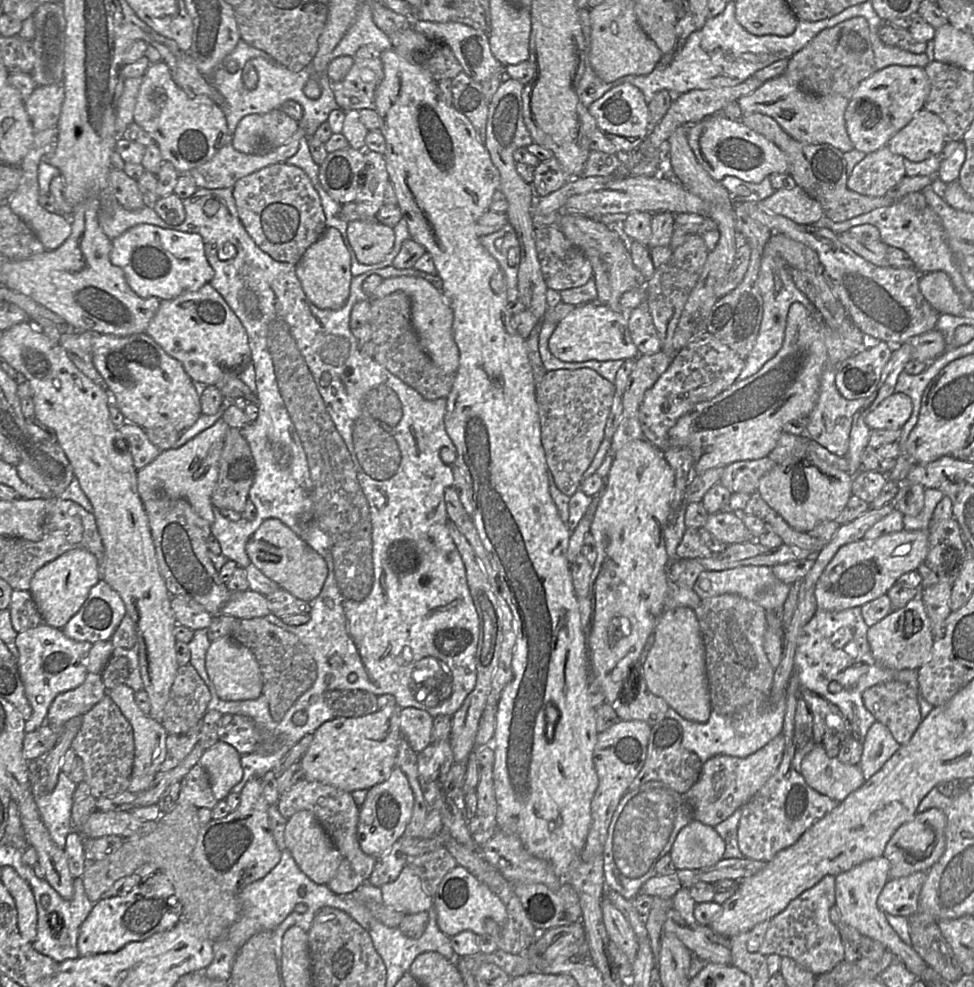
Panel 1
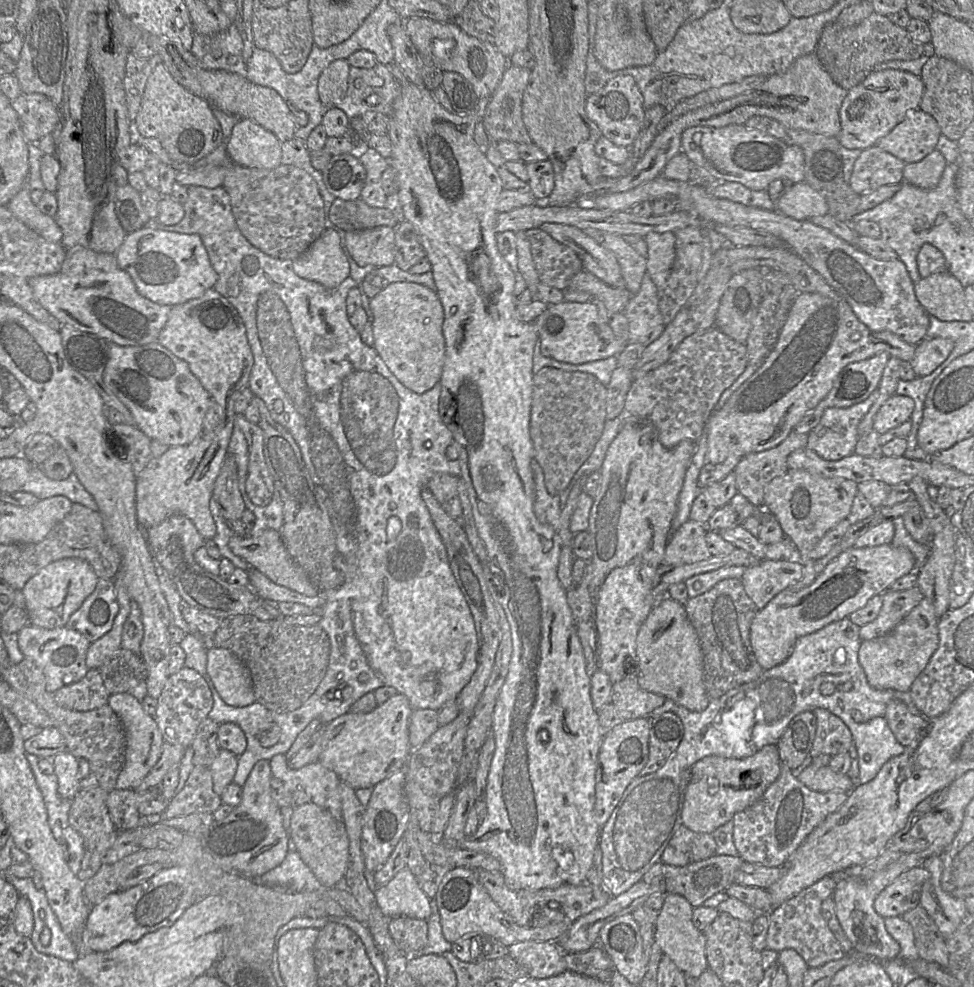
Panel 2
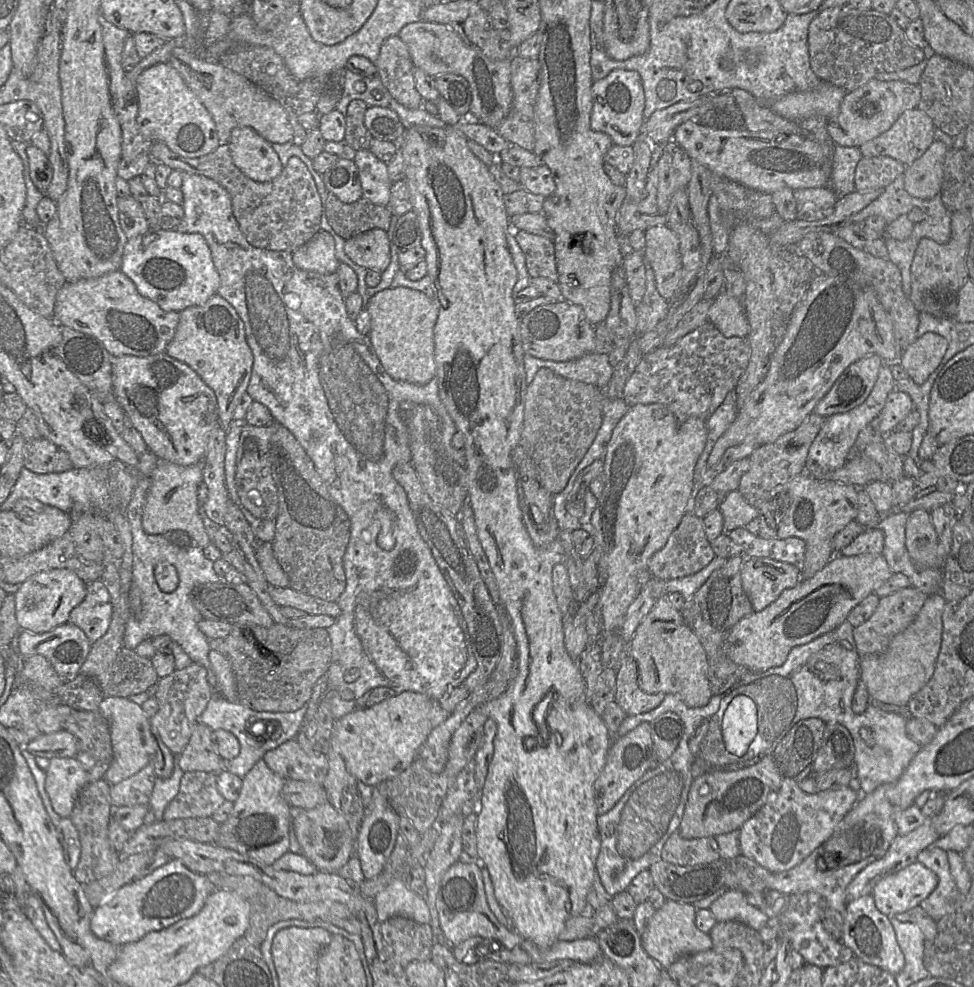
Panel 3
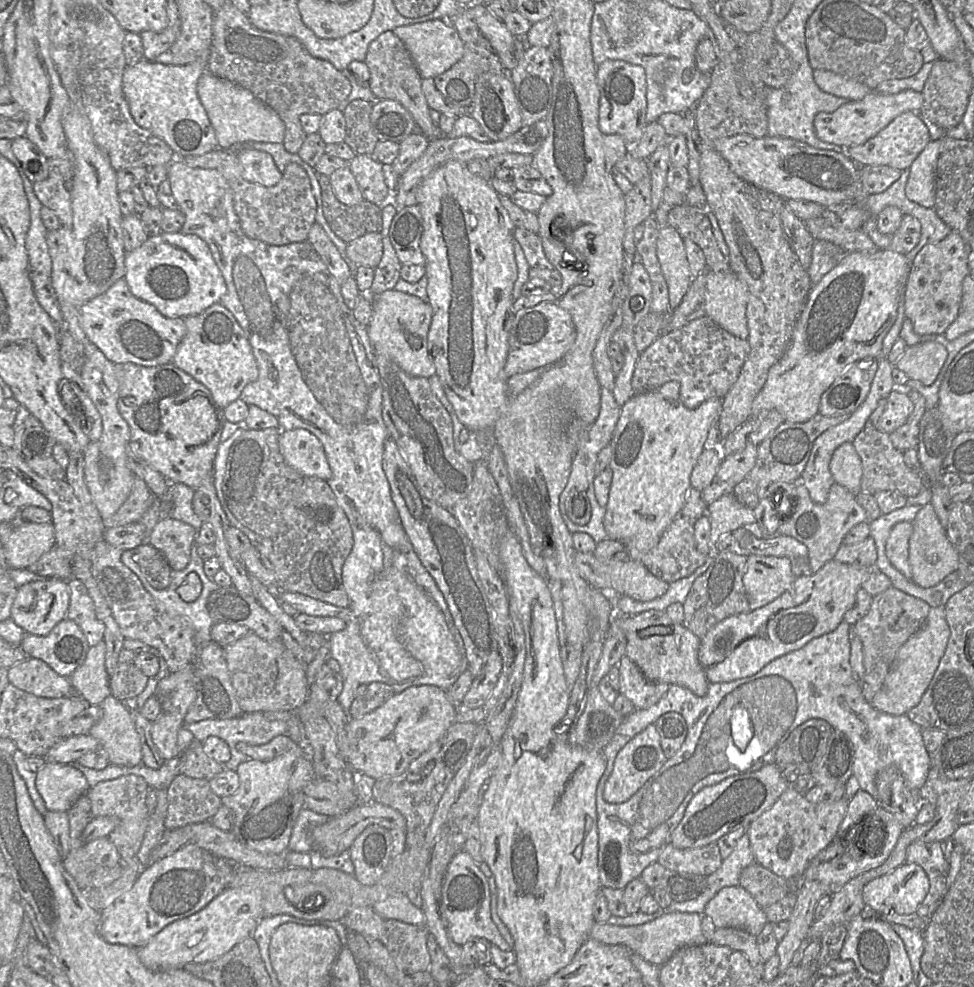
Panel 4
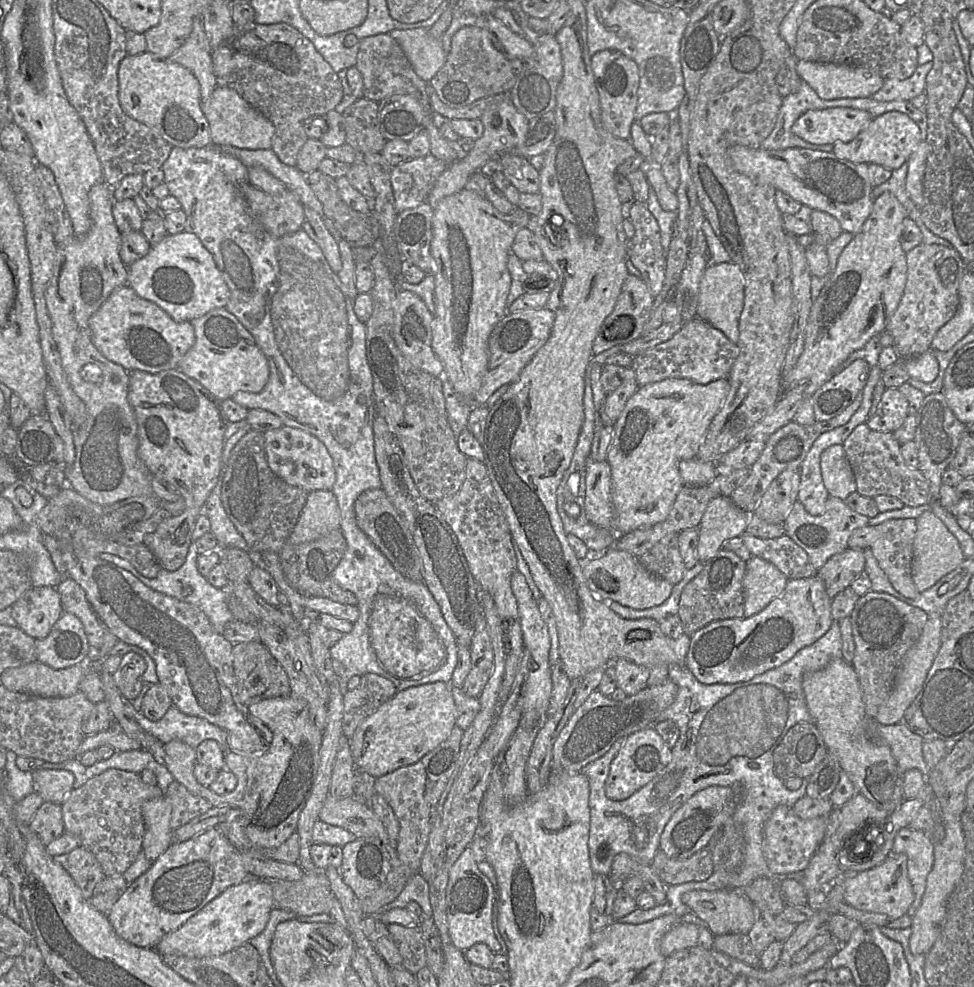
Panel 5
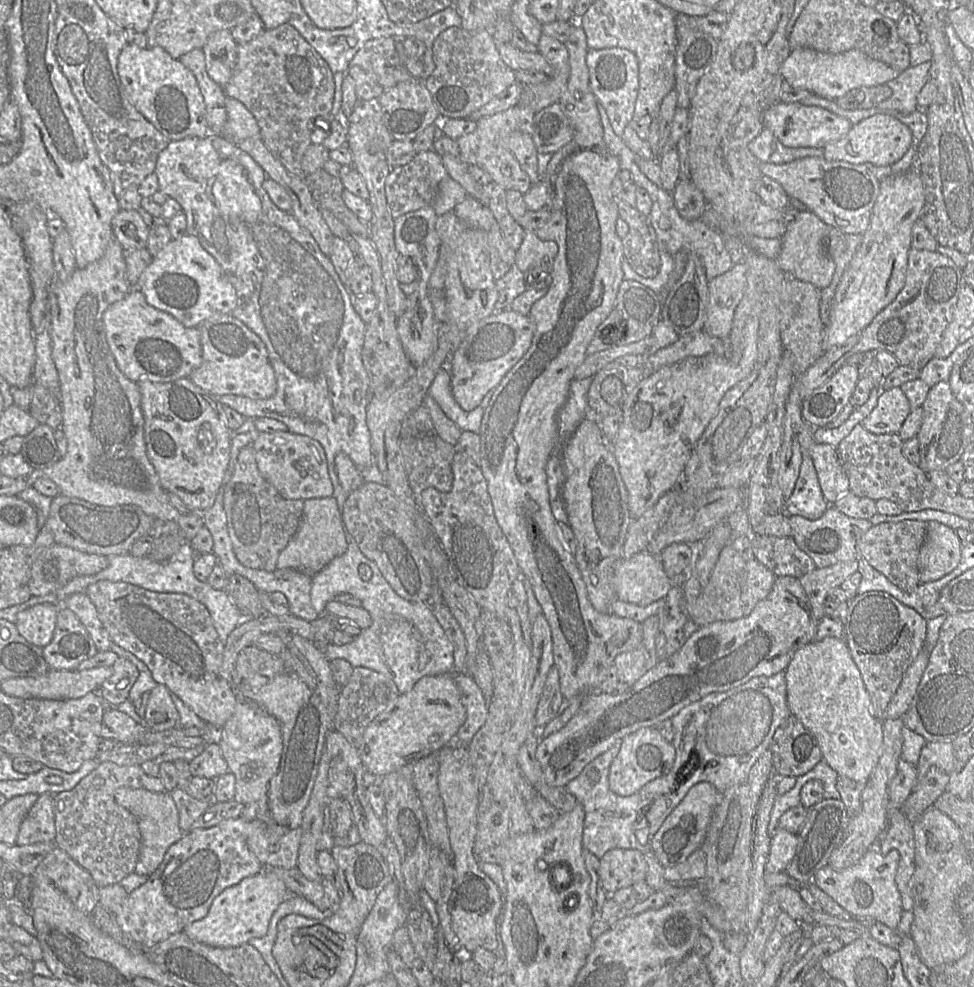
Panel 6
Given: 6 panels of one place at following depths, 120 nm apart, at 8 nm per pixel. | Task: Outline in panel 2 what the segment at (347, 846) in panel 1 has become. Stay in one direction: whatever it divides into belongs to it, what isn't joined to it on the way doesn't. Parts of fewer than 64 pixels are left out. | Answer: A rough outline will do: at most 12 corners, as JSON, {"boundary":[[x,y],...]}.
{"boundary":[[271,758],[296,808],[314,803],[342,821],[337,774],[319,761],[291,769]]}

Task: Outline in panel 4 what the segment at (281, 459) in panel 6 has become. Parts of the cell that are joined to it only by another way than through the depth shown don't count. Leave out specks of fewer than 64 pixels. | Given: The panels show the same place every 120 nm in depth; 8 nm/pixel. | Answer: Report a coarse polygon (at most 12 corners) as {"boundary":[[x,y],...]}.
{"boundary":[[281,430],[279,449],[303,477],[331,477],[321,441]]}

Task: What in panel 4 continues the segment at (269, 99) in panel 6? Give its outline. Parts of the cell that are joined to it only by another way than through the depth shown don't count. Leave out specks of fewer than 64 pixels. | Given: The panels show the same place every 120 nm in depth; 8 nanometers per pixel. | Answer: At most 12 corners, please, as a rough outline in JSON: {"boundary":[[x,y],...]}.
{"boundary":[[214,11],[208,71],[249,90],[285,124],[337,109],[352,90],[294,37]]}

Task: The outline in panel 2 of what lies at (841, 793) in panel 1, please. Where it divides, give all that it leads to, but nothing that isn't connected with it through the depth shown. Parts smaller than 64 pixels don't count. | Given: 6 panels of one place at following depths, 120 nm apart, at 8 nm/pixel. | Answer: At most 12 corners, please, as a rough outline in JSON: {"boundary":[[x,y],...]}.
{"boundary":[[810,765],[798,780],[816,792],[849,793],[848,774]]}

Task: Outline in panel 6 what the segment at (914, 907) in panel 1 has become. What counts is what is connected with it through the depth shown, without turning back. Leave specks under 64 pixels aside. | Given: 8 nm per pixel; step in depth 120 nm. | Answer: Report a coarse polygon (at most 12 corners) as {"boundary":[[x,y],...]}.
{"boundary":[[868,849],[813,882],[854,916],[898,932],[903,912],[896,849]]}

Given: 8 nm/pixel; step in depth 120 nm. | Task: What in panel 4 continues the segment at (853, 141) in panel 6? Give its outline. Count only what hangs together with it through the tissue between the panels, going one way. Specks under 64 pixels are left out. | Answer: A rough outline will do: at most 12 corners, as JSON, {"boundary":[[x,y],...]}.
{"boundary":[[904,111],[866,142],[844,148],[859,166],[909,168],[929,141]]}

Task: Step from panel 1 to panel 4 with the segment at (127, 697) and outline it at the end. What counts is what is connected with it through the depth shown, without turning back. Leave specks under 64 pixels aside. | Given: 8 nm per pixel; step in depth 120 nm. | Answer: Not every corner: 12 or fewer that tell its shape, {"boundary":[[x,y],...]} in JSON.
{"boundary":[[110,695],[89,734],[110,763],[143,763],[141,739],[124,702]]}

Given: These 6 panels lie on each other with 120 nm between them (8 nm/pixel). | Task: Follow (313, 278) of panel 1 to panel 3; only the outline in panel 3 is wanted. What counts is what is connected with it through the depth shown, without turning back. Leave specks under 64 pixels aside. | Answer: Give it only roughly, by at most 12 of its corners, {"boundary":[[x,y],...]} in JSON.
{"boundary":[[323,230],[295,250],[297,268],[323,275],[340,264]]}

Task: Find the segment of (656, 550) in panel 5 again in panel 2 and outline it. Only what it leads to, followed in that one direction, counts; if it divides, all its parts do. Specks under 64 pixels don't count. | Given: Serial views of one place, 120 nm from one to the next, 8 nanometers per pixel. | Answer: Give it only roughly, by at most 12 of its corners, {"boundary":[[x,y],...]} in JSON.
{"boundary":[[683,523],[667,542],[661,565],[684,565],[712,555],[706,525]]}

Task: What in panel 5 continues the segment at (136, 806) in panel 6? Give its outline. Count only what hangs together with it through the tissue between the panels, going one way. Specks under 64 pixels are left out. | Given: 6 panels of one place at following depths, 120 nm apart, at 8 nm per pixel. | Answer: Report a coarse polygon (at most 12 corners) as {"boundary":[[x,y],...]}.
{"boundary":[[165,797],[142,805],[142,850],[154,863],[173,843]]}

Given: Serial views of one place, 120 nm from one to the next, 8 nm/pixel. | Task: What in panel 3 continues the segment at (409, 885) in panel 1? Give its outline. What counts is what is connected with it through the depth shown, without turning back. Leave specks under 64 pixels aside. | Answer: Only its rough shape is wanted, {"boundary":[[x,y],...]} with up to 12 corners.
{"boundary":[[395,878],[374,900],[381,923],[430,924],[427,902]]}

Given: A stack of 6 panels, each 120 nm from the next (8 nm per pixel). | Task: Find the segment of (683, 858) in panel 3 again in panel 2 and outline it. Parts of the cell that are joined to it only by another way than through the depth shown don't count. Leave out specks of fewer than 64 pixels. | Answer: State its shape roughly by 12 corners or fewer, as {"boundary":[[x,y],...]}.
{"boundary":[[683,824],[668,845],[692,862],[716,855],[712,834]]}

